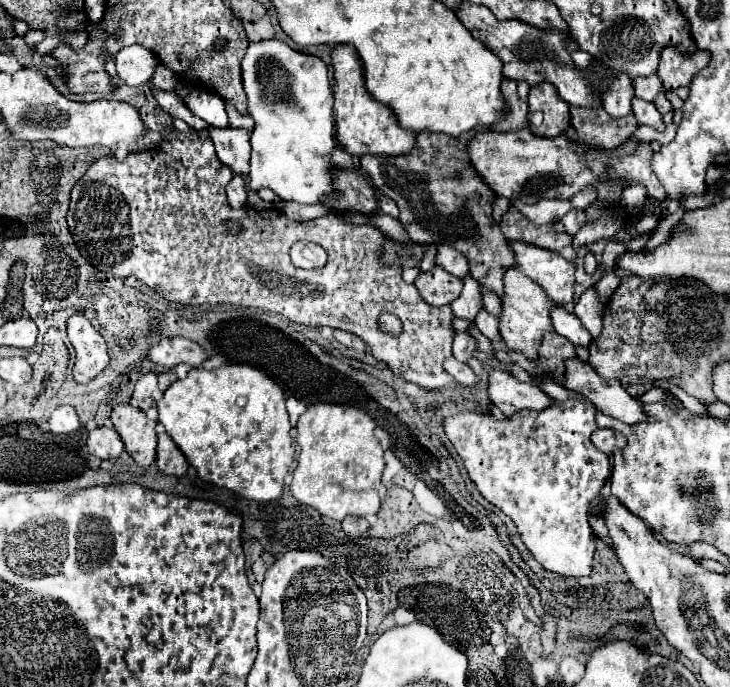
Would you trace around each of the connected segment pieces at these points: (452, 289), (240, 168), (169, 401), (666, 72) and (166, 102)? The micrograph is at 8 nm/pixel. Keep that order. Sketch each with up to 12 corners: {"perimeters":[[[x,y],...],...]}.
{"perimeters":[[[442,266],[420,274],[414,286],[430,306],[446,306],[462,280]],[[210,128],[216,154],[234,176],[250,174],[250,132]],[[246,364],[192,368],[158,420],[198,478],[274,502],[286,397]],[[666,46],[658,78],[666,90],[690,86],[708,66],[706,50],[680,52]],[[154,90],[152,96],[164,106],[166,112],[180,116],[182,104],[174,92]]]}

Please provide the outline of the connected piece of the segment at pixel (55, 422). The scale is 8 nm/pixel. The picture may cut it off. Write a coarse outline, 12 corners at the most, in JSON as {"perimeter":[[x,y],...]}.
{"perimeter":[[58,406],[48,424],[54,434],[70,434],[80,428],[72,406]]}

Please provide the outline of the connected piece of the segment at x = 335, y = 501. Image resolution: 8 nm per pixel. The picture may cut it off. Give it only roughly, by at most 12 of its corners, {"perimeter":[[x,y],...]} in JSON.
{"perimeter":[[360,408],[296,424],[292,496],[324,516],[380,508],[384,450]]}

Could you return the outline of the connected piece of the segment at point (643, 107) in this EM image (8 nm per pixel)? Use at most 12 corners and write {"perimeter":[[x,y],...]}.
{"perimeter":[[632,102],[632,112],[640,124],[664,130],[662,114],[652,102]]}

